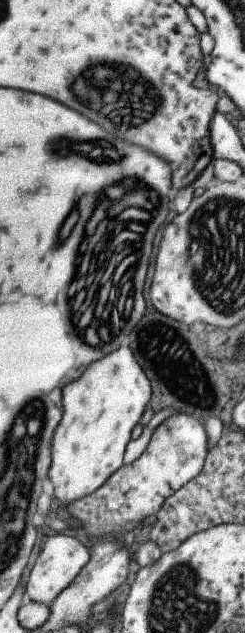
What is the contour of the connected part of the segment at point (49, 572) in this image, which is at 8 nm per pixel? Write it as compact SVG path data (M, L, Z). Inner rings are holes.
M56 533L44 543L26 585L26 600L32 600L44 605L50 605L82 571L86 563L90 561L88 549L78 539L63 533Z

